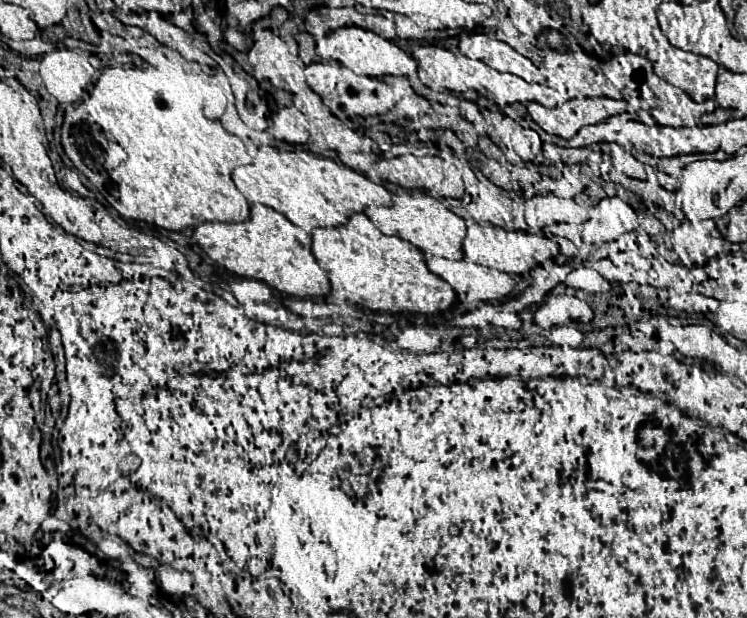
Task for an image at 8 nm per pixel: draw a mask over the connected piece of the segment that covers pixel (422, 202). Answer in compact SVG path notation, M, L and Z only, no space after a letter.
M407 190L403 194L393 194L391 204L385 206L369 206L365 208L367 218L377 226L379 232L389 236L399 236L413 246L417 246L421 252L425 252L427 258L439 256L447 260L461 260L461 240L465 236L465 222L449 212L437 198L420 190Z

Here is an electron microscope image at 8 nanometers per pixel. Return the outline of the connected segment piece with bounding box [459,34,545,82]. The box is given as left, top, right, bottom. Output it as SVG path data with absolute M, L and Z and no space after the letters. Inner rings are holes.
M463 34L459 50L463 56L485 62L499 72L515 74L527 82L545 82L545 74L539 66L533 66L529 58L517 54L511 46L487 34Z

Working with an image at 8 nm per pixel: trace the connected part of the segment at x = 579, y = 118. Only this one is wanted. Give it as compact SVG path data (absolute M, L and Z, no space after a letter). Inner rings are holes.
M610 96L604 97L585 97L575 98L575 100L567 100L563 104L559 104L557 108L549 110L537 102L531 102L527 104L527 110L529 110L529 116L533 118L533 122L545 130L547 134L555 134L555 136L561 136L561 138L571 138L573 134L577 134L577 130L581 130L583 126L589 126L589 124L597 124L599 122L605 122L608 119L612 119L613 129L621 129L624 123L630 120L637 120L635 114L629 114L629 102L623 99L622 96Z

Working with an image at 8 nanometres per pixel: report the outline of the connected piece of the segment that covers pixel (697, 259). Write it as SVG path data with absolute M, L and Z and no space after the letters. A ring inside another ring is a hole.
M689 222L677 226L667 236L669 236L671 250L677 254L679 262L683 266L705 264L707 258L713 258L715 254L731 252L731 244L727 240L723 240L723 238L701 236L701 234L697 238L691 238L689 236Z

